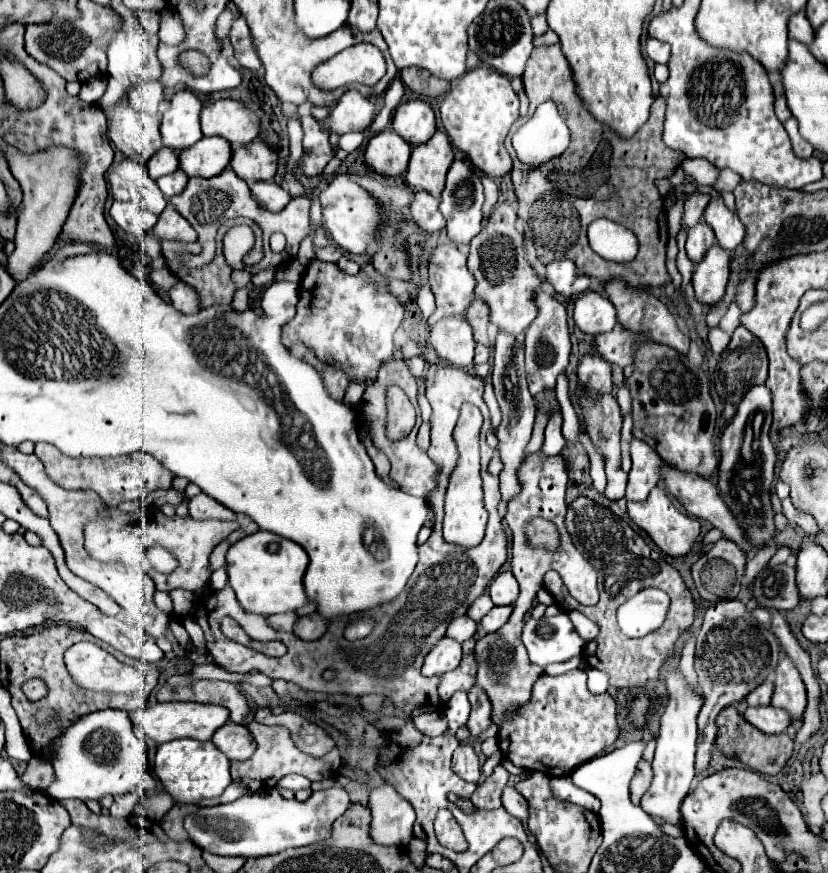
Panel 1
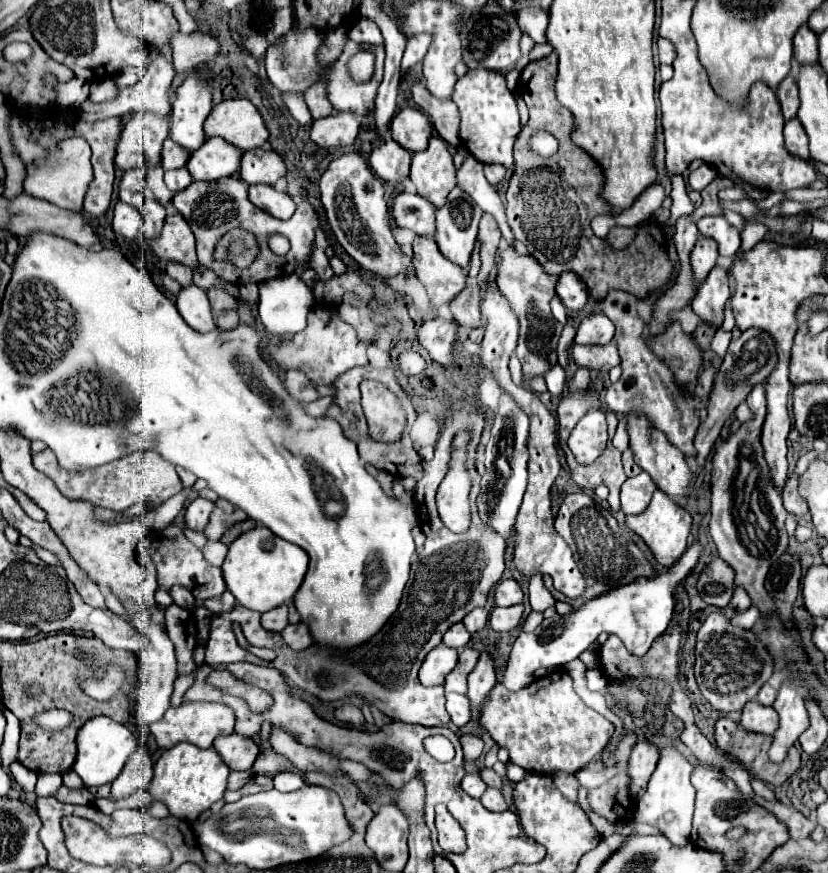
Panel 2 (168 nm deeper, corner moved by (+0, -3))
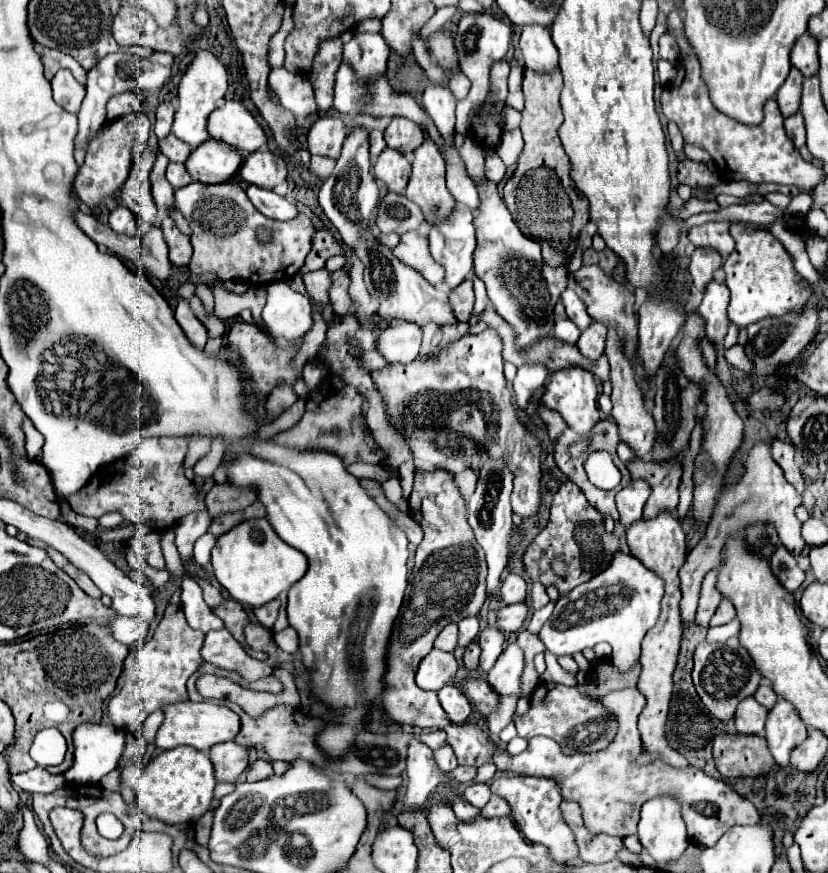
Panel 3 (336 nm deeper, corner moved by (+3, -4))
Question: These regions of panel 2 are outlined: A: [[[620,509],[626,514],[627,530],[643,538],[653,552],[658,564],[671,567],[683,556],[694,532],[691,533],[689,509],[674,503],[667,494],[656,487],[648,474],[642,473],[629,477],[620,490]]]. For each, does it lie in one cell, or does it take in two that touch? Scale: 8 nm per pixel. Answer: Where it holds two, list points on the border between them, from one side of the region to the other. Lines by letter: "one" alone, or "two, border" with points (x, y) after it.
A: two, border (657, 488), (652, 493), (647, 506), (641, 512), (626, 515)

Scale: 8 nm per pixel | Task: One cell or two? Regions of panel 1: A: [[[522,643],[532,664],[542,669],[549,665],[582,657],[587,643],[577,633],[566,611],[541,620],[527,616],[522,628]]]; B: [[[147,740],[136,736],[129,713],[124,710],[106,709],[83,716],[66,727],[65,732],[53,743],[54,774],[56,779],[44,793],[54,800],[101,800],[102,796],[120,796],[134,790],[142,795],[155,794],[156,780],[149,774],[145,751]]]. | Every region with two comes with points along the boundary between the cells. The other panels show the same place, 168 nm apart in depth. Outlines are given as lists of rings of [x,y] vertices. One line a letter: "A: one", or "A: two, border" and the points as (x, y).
A: one
B: one

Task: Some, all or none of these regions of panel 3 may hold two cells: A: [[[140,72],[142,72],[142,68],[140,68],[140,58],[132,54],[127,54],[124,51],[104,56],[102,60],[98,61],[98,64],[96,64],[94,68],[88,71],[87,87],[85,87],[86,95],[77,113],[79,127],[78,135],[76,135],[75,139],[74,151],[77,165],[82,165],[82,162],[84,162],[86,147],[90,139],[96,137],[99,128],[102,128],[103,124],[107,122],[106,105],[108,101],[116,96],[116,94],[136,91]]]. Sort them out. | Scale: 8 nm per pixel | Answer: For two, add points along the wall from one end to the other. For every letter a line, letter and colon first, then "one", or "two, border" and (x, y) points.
A: one

